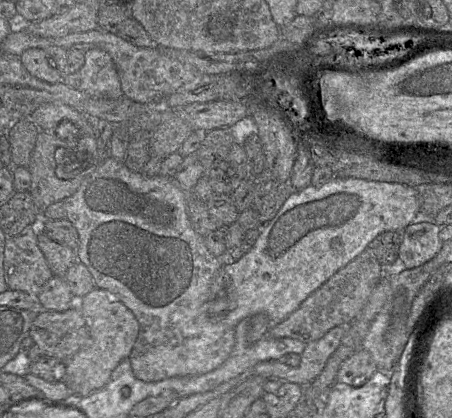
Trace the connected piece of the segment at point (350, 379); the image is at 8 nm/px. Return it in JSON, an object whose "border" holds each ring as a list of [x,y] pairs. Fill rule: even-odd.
{"border":[[[360,348],[340,366],[335,383],[353,387],[362,386],[377,371],[371,354]]]}

